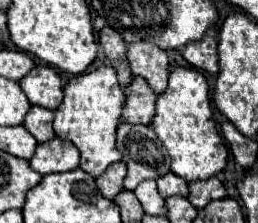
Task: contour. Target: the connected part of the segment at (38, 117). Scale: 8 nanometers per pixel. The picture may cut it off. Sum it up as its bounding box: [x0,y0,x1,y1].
[24,106,54,142]

